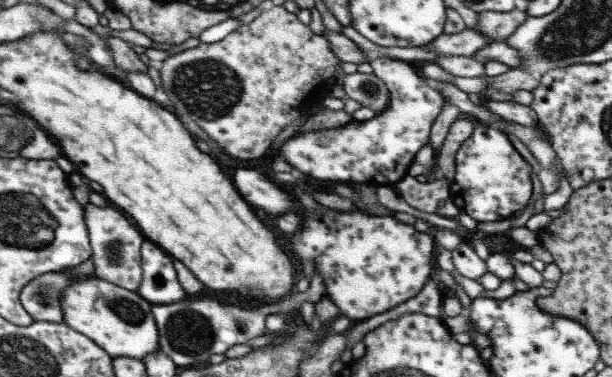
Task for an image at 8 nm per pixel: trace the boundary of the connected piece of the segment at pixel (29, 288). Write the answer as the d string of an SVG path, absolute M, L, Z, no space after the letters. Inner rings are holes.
M63 271L40 274L21 287L19 302L34 321L61 323L61 291L73 281L84 281L89 277L96 278L94 272L87 275L73 275Z

